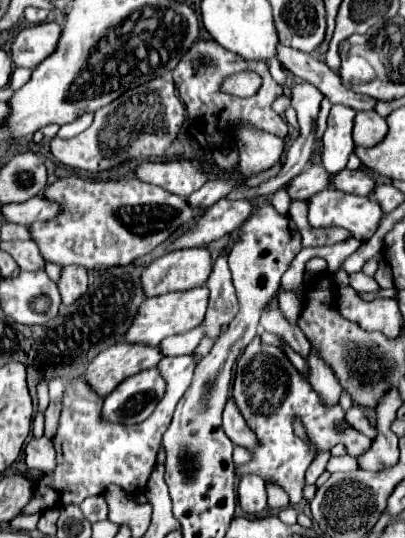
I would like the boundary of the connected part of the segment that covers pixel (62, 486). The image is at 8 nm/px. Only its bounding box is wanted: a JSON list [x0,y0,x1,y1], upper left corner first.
[20,356,196,514]

